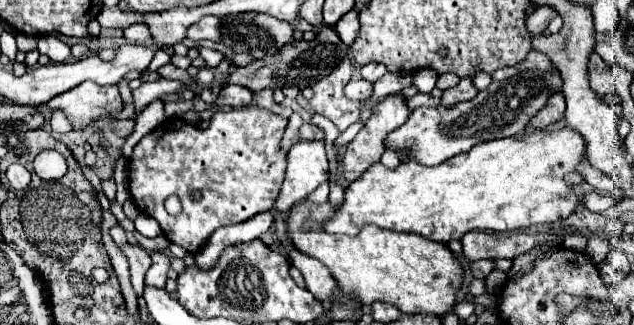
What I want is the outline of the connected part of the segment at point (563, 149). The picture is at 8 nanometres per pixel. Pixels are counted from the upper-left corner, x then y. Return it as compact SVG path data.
M566 127L556 133L520 133L506 139L494 139L458 157L450 157L436 167L418 165L416 161L400 163L394 171L386 169L382 163L376 163L360 179L352 181L344 189L344 201L336 213L324 223L326 233L346 233L356 235L364 225L374 223L378 227L390 227L394 231L416 233L438 243L450 243L462 239L468 231L516 231L528 229L532 225L546 225L568 217L580 205L580 199L574 195L572 187L564 181L564 175L576 171L578 161L586 153L586 141L574 129Z

